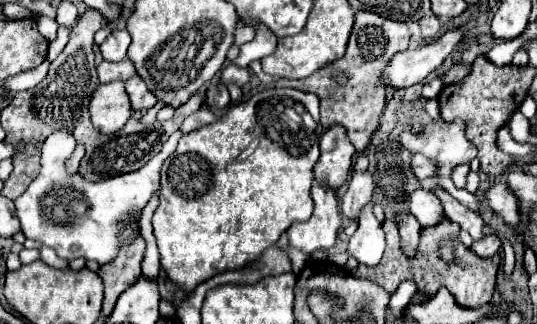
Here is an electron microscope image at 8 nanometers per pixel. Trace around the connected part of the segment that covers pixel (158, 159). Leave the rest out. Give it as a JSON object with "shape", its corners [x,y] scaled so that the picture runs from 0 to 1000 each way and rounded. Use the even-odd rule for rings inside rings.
{"shape":[[[101,404],[78,454],[78,528],[74,540],[56,565],[56,577],[48,583],[45,602],[37,602],[37,614],[30,614],[30,657],[41,694],[41,719],[52,738],[67,738],[89,762],[97,762],[108,793],[115,799],[142,799],[142,793],[156,793],[156,799],[171,799],[182,806],[186,818],[205,812],[231,756],[242,756],[253,725],[257,707],[250,694],[235,694],[231,707],[223,701],[223,688],[238,688],[250,664],[261,664],[261,651],[272,639],[272,627],[283,614],[283,602],[298,583],[298,515],[309,497],[313,478],[324,472],[331,429],[339,423],[335,404],[328,404],[302,454],[302,466],[279,497],[272,503],[264,522],[235,534],[235,540],[220,540],[216,552],[194,552],[186,565],[164,565],[160,552],[149,552],[149,540],[123,540],[119,522],[119,497],[123,485],[130,485],[130,472],[142,454],[142,429],[134,423],[130,404]],[[93,571],[127,571],[130,590],[142,590],[153,602],[153,614],[160,620],[164,645],[160,657],[149,670],[142,664],[142,651],[130,651],[130,670],[93,670],[93,633],[82,633],[74,620],[93,620]]]}

